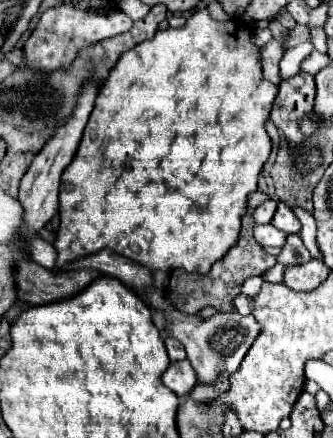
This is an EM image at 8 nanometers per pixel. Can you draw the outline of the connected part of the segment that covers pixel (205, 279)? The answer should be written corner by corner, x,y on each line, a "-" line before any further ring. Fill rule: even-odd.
247,208
247,214
243,214
243,218
241,218
241,232
239,232
237,244
225,254
225,258
221,258
219,262
213,264
213,268
211,268
211,272
207,276
187,274
185,270
173,270
169,274
169,288
167,288
167,292
169,292
169,298
173,300
173,304
181,312
197,314
205,306
213,306
219,312
233,312
235,308
231,306
229,300
241,292
243,280
249,278
249,276
261,276
265,270
269,270
275,264
275,256
265,254
263,248
253,238
253,224
255,222
253,222
251,210

